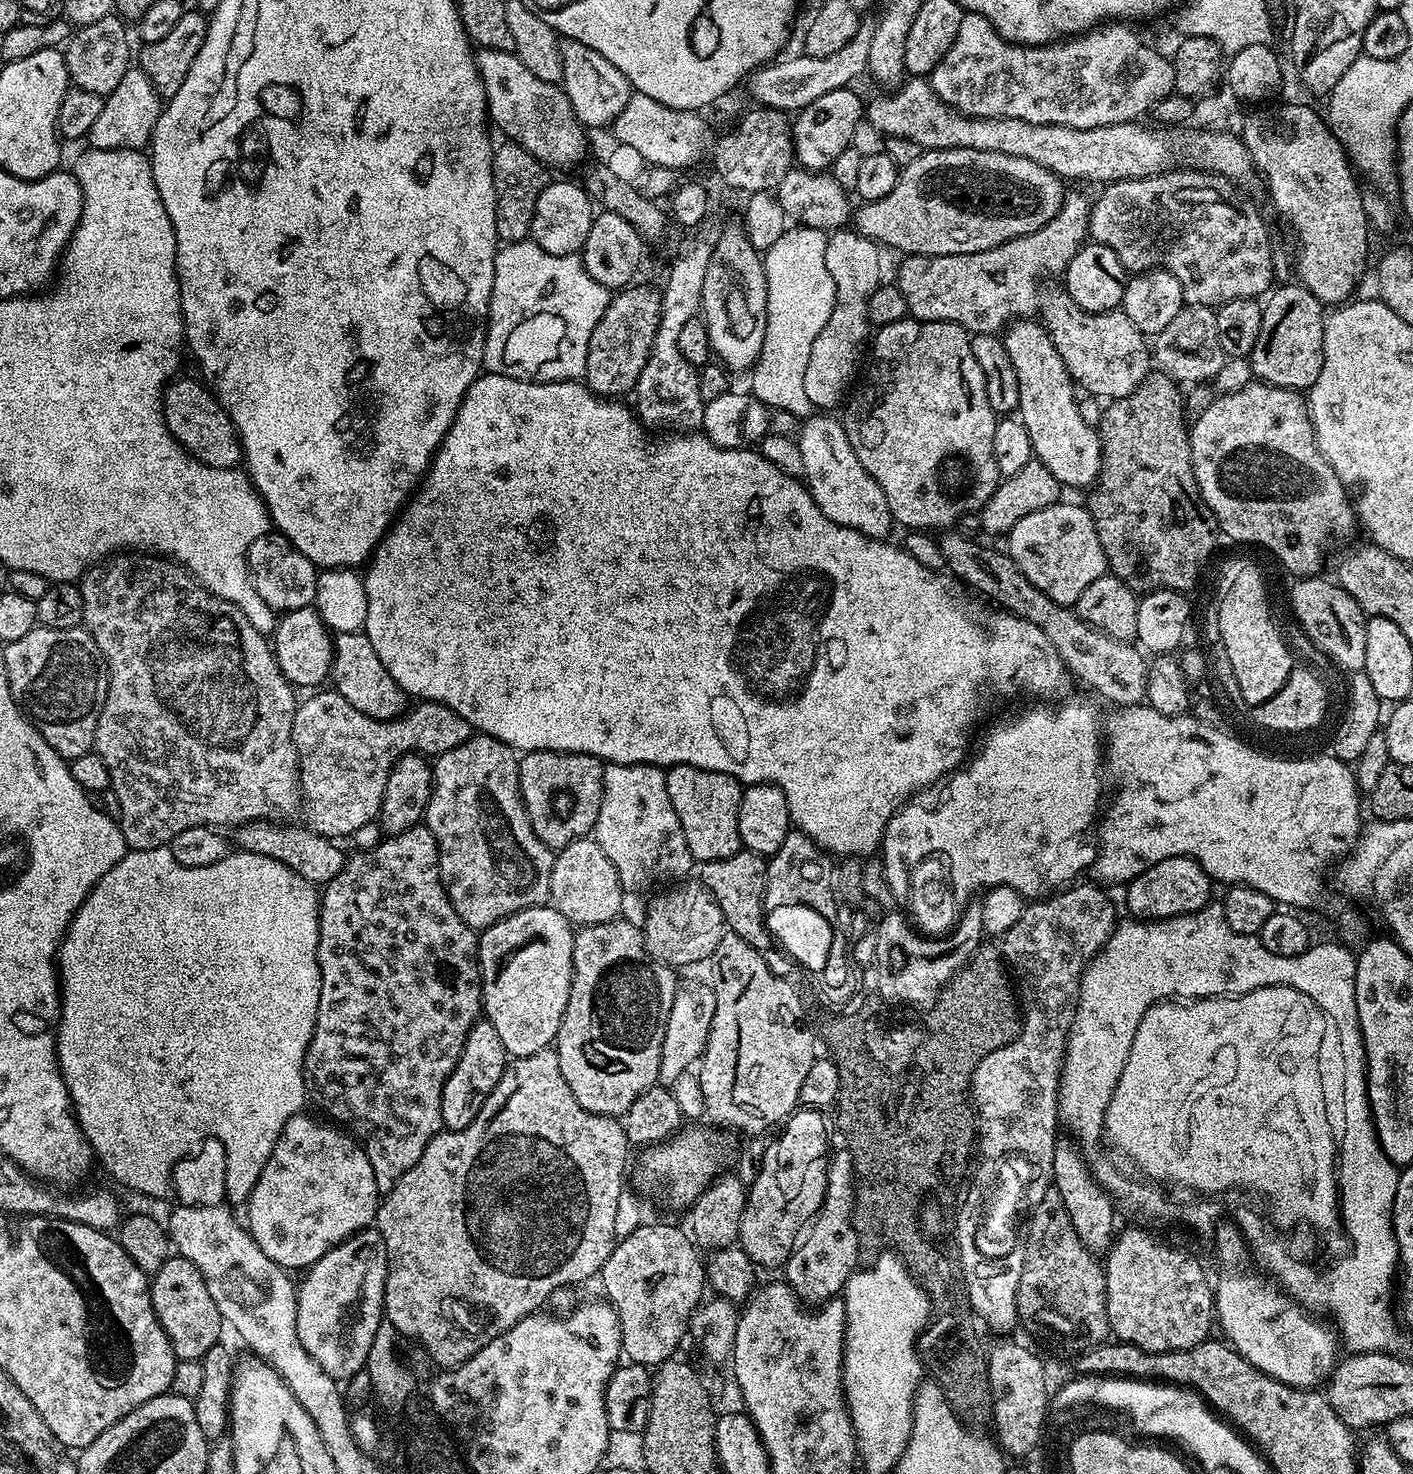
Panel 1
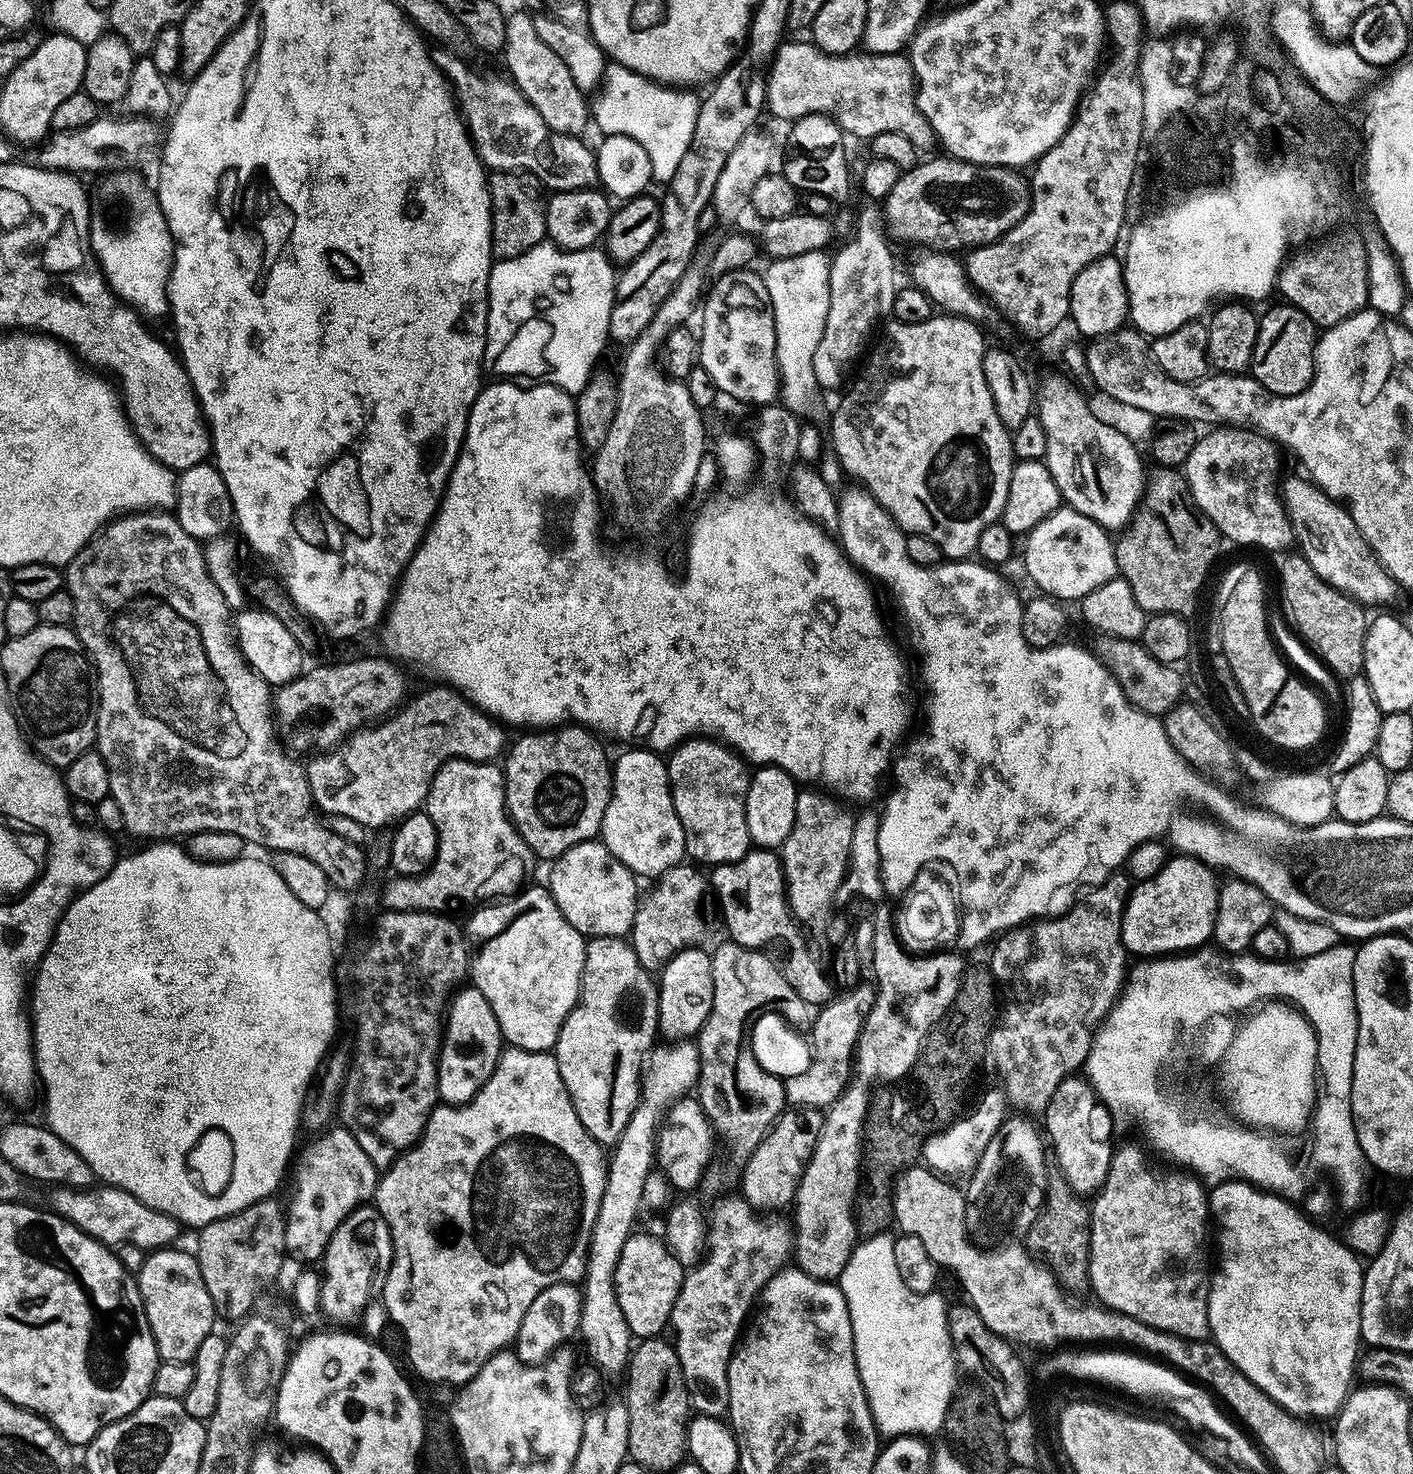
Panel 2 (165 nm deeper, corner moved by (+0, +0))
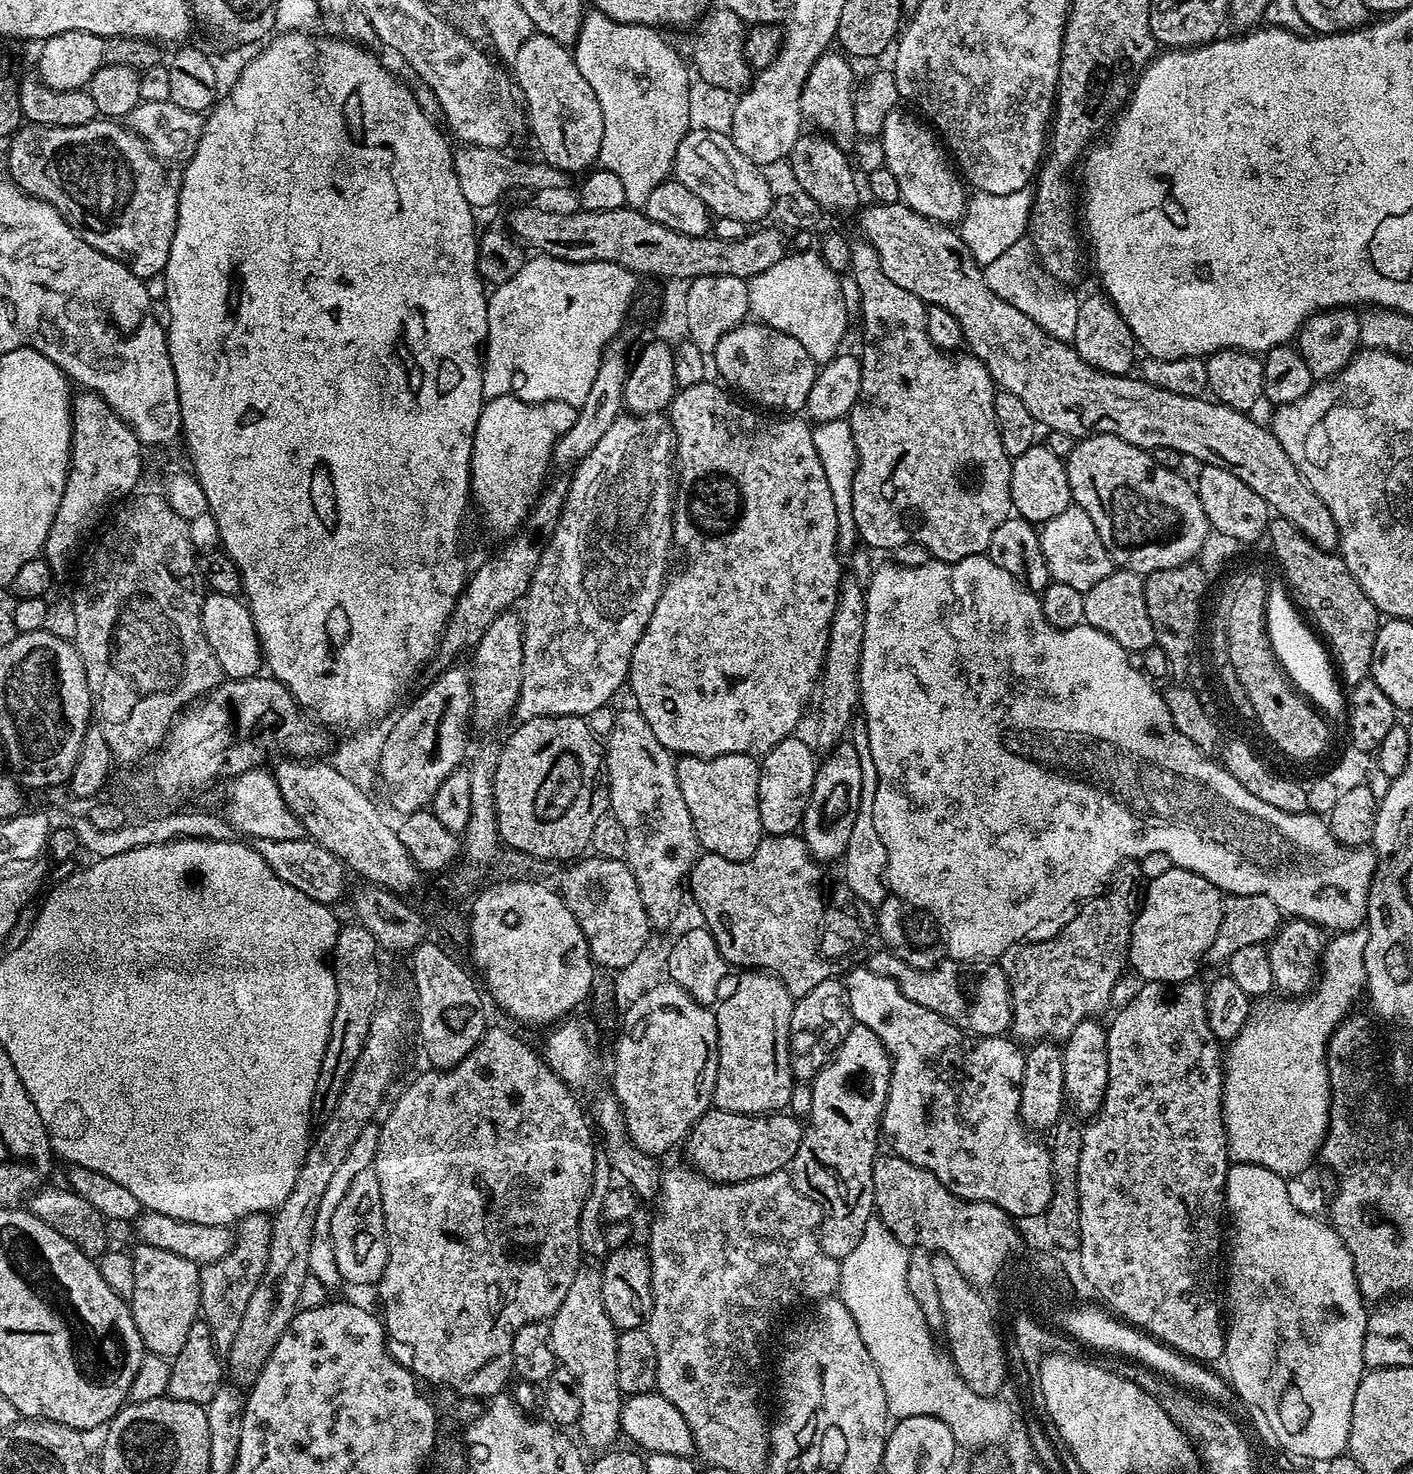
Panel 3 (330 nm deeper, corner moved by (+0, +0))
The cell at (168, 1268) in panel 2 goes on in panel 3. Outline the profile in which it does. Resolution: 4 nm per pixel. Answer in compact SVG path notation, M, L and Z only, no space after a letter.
M137 1243L135 1247L131 1249L134 1294L130 1301L134 1326L138 1326L138 1334L148 1352L171 1358L186 1346L190 1326L200 1316L201 1265L178 1258L170 1250L158 1250L158 1246Z

